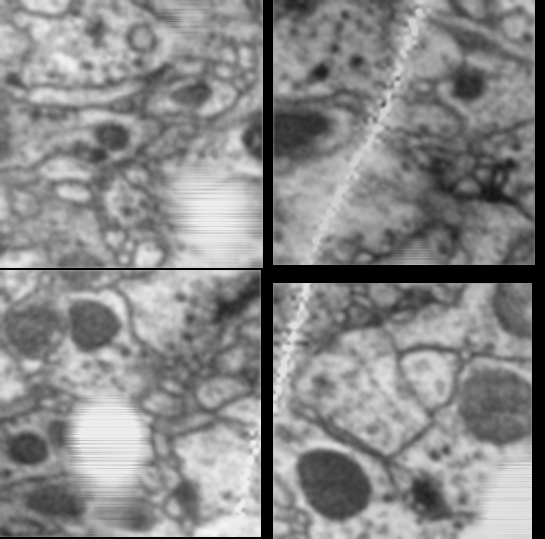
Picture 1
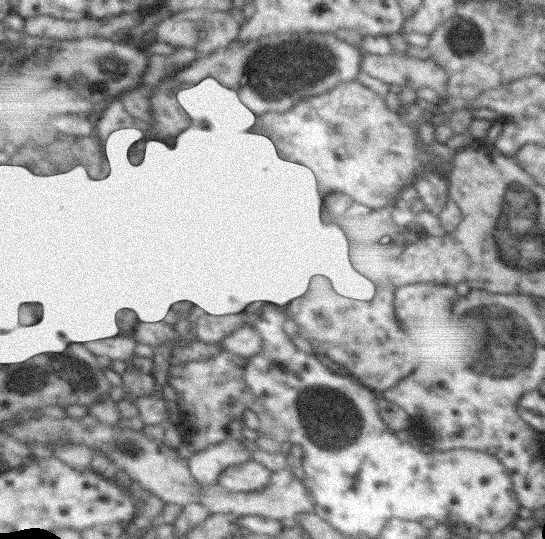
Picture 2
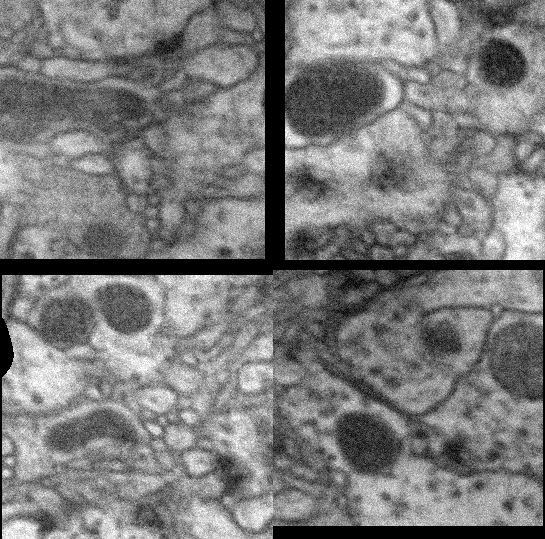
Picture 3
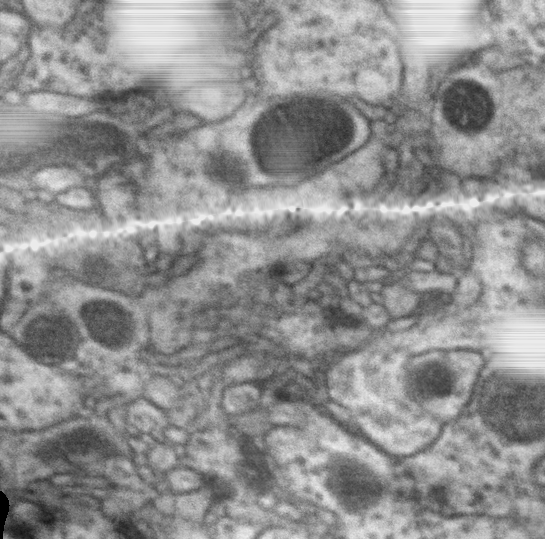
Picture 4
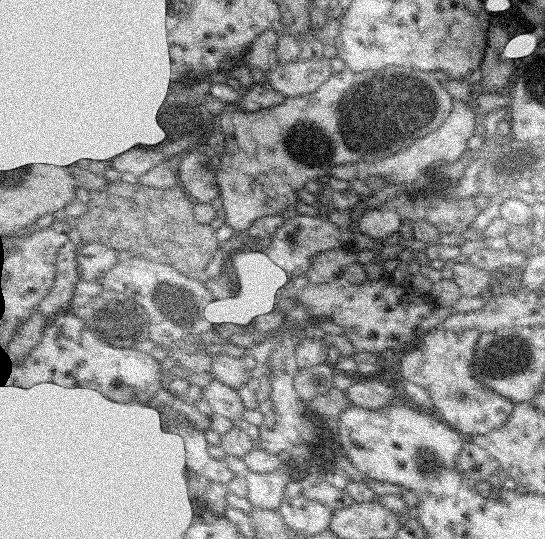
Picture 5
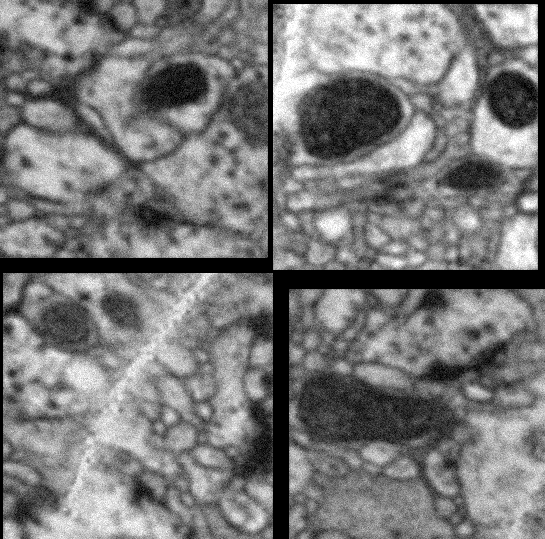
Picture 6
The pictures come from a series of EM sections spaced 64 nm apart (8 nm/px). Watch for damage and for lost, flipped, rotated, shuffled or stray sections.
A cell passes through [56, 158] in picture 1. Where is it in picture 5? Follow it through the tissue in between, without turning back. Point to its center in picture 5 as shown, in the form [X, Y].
[139, 163]

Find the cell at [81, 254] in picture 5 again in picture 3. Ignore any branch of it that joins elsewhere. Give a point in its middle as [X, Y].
[37, 248]

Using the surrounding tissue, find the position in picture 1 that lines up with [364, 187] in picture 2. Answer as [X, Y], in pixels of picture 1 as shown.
[369, 234]

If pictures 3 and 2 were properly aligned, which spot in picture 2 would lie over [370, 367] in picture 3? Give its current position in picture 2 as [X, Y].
[333, 341]

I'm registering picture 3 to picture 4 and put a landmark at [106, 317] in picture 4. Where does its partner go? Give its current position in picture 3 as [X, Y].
[119, 301]

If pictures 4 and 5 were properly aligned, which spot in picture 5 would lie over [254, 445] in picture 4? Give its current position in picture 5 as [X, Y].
[329, 426]

